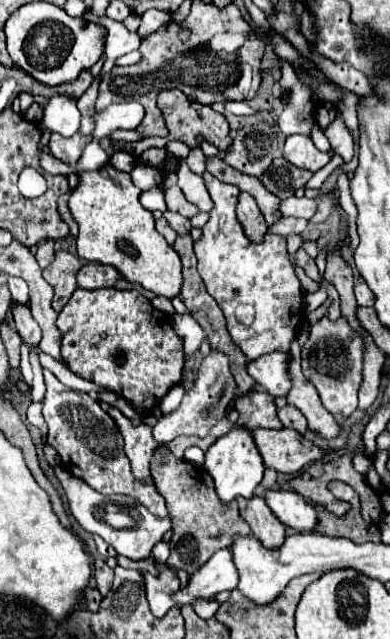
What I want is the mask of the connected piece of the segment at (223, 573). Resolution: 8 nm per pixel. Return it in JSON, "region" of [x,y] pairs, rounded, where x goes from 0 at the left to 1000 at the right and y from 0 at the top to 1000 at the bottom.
{"region":[[[572,858],[485,905],[485,914],[449,930],[449,942],[459,948],[479,948],[495,936],[551,936],[572,923],[603,923],[608,911],[613,895],[603,889],[592,858]]]}

